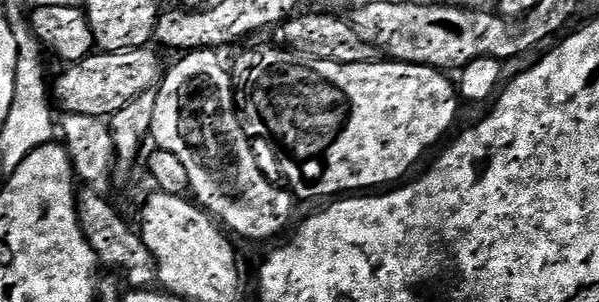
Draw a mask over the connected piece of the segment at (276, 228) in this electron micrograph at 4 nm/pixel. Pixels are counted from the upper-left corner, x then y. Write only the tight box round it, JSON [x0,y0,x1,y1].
[150,50,293,240]

